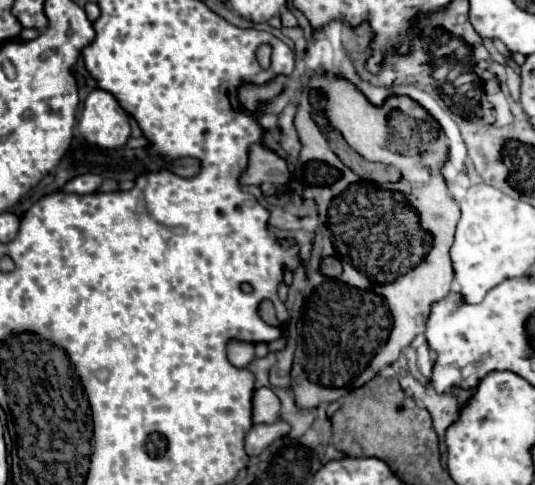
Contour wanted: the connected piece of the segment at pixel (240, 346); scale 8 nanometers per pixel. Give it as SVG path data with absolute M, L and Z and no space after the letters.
M233 339L227 345L227 357L235 367L245 367L255 357L253 345L247 341L241 341L241 339Z

